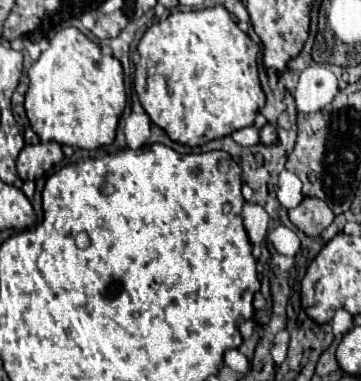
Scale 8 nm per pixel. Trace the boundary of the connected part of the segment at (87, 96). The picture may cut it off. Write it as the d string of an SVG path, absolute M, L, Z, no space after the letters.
M75 26L55 32L49 48L29 68L29 90L25 110L33 132L43 142L57 142L77 148L99 148L115 140L115 130L123 114L127 94L123 86L121 62L101 52L101 48Z

